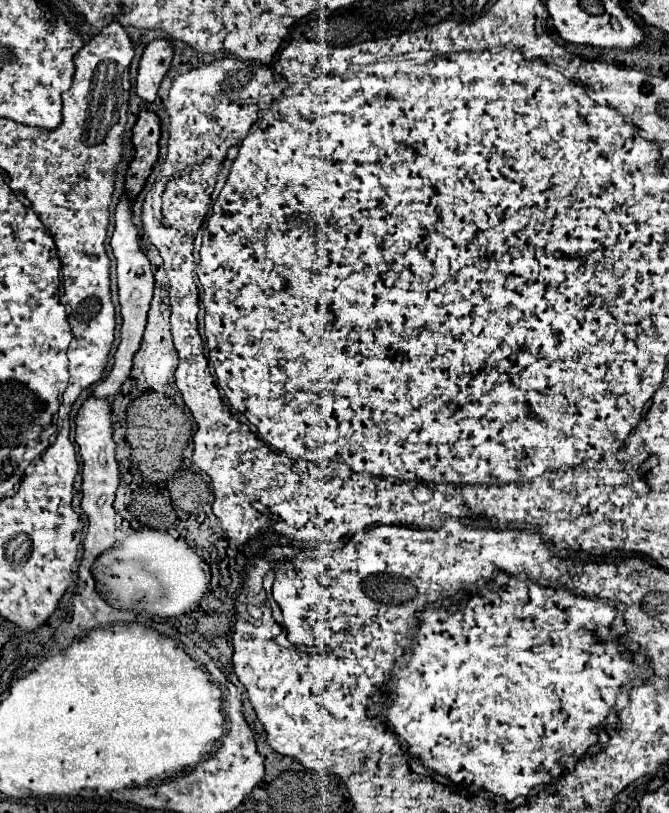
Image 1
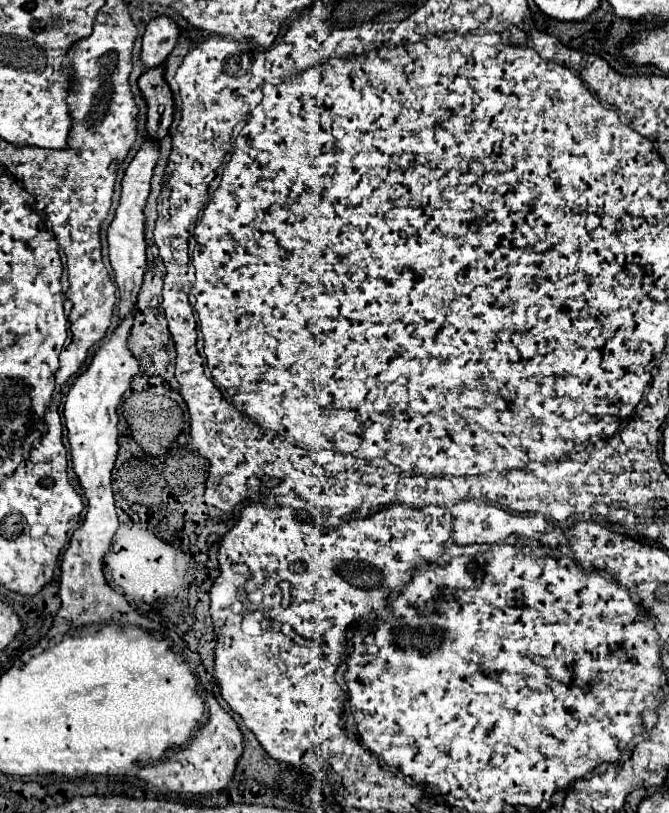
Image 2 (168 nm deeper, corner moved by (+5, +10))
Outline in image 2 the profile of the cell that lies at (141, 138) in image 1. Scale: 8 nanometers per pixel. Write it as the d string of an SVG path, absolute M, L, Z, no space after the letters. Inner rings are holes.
M163 66L147 70L139 78L139 88L143 100L147 102L147 138L161 138L167 136L167 130L173 122L173 96L163 80Z

